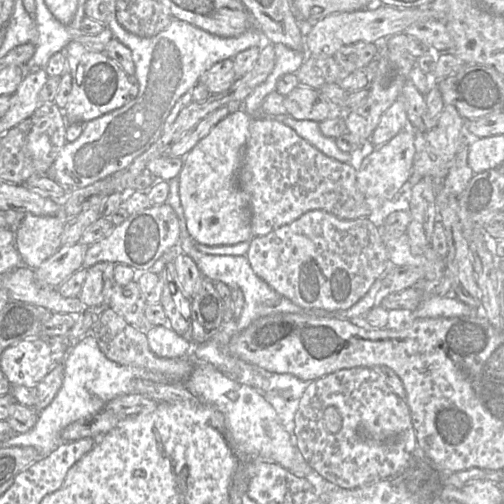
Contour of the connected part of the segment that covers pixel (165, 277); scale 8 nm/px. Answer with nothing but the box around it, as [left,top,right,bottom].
[157,263,191,341]

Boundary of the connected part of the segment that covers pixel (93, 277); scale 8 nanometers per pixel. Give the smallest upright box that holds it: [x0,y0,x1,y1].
[78,262,114,306]

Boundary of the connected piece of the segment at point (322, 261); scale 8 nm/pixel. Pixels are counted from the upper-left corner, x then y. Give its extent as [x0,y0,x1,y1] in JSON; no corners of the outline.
[245,210,389,310]

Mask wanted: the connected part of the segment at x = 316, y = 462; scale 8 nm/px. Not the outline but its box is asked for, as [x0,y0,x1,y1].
[294,367,419,489]

